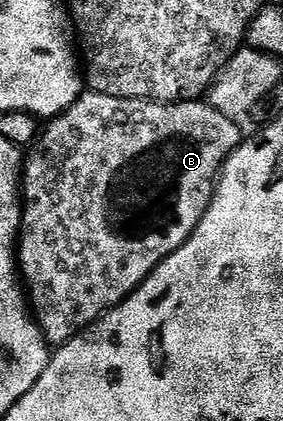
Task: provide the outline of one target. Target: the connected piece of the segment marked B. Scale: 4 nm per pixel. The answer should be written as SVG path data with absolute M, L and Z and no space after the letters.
M92 90L82 91L79 99L73 102L66 112L60 112L59 115L52 117L48 121L49 124L44 125L43 131L40 133L39 139L36 141L35 147L28 153L27 159L23 164L23 207L21 210L21 231L19 233L19 272L23 277L24 287L27 289L27 300L31 305L31 311L36 319L37 325L44 332L46 340L50 345L60 346L67 341L73 339L81 332L85 331L89 325L94 324L96 320L104 316L106 312L111 311L117 304L122 304L129 295L135 291L140 284L157 269L157 267L167 259L175 250L179 250L183 246L183 242L187 242L187 238L191 238L191 234L195 230L195 226L199 226L199 222L203 218L203 214L207 210L207 206L213 197L213 190L217 187L217 178L221 174L222 168L225 166L225 160L236 148L241 145L243 133L236 119L227 114L223 114L219 110L213 108L208 102L202 102L200 99L195 100L179 100L176 102L162 102L159 100L132 100L131 98L119 98L118 96L108 96L107 94L99 94Z

